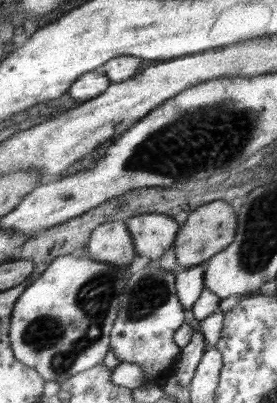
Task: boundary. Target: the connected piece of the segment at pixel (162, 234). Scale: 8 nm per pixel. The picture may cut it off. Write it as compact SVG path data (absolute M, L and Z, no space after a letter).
M142 214L126 220L138 255L159 260L174 243L178 222L166 214Z

